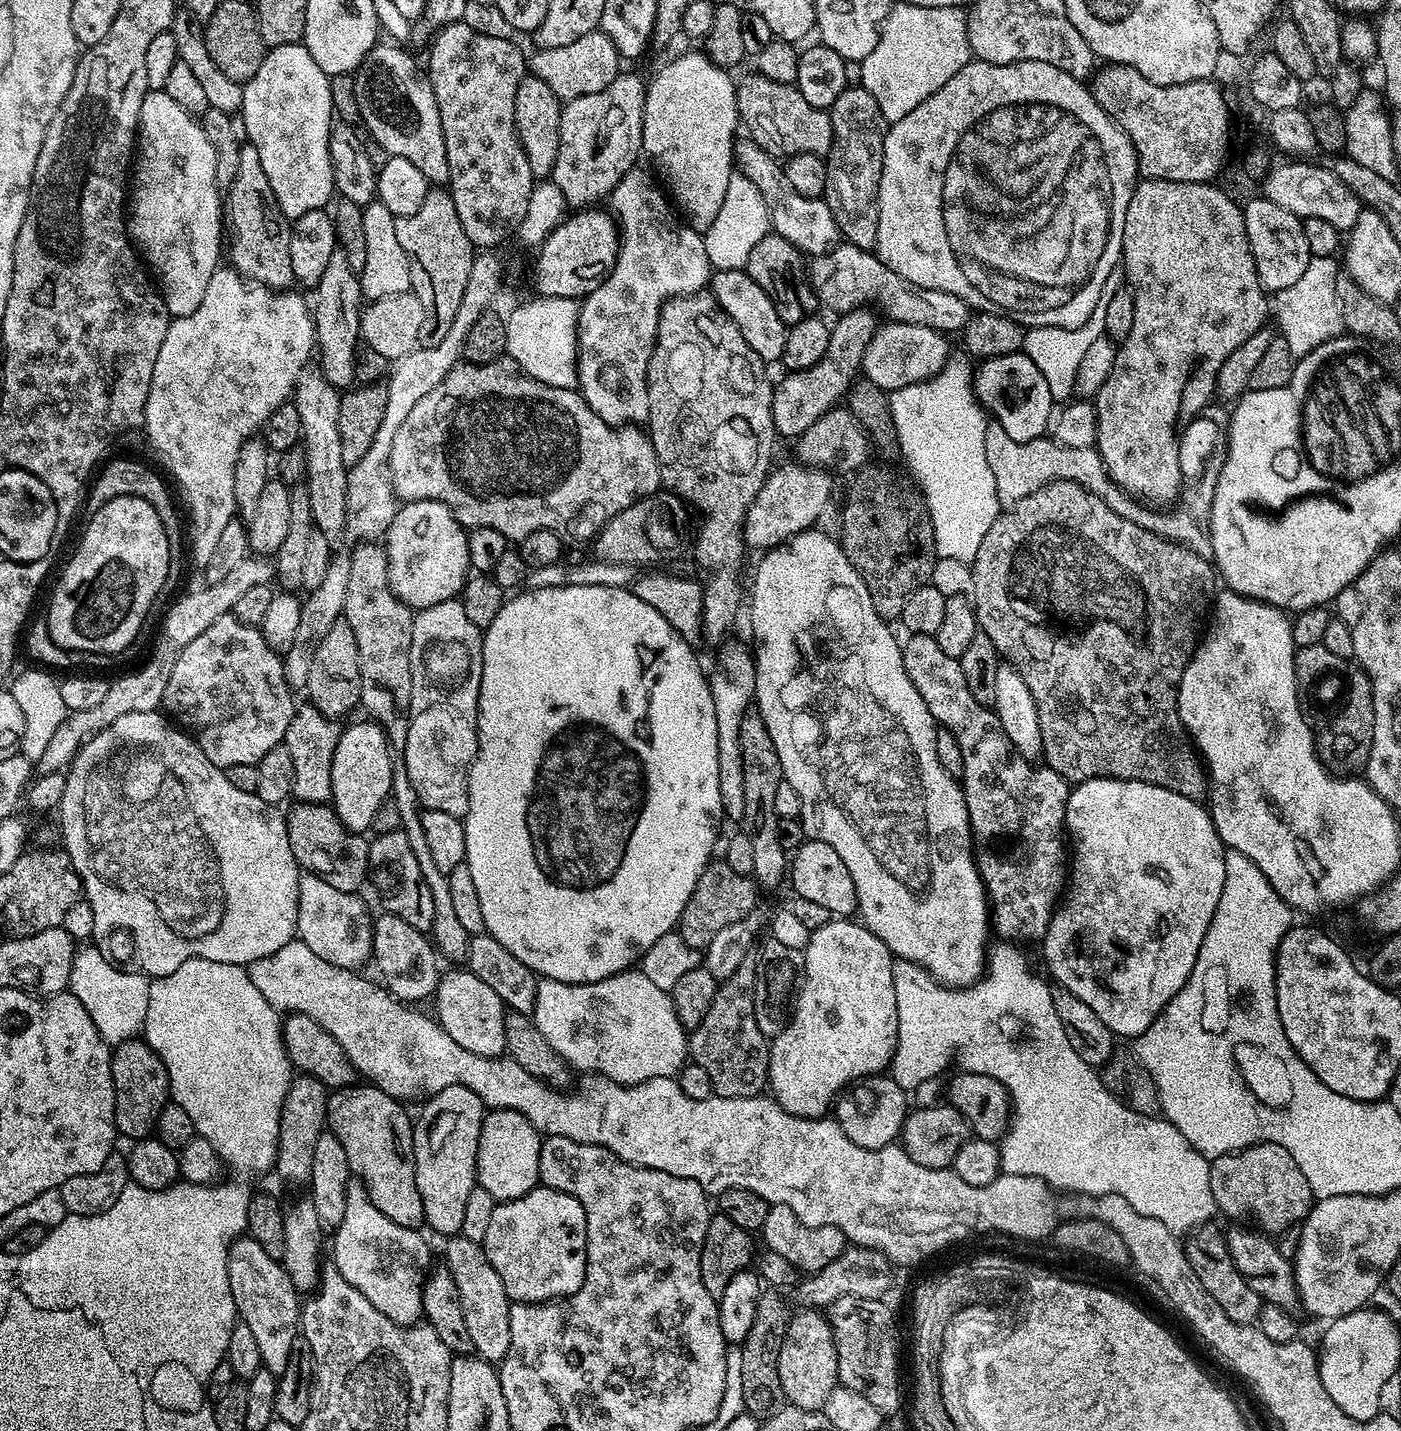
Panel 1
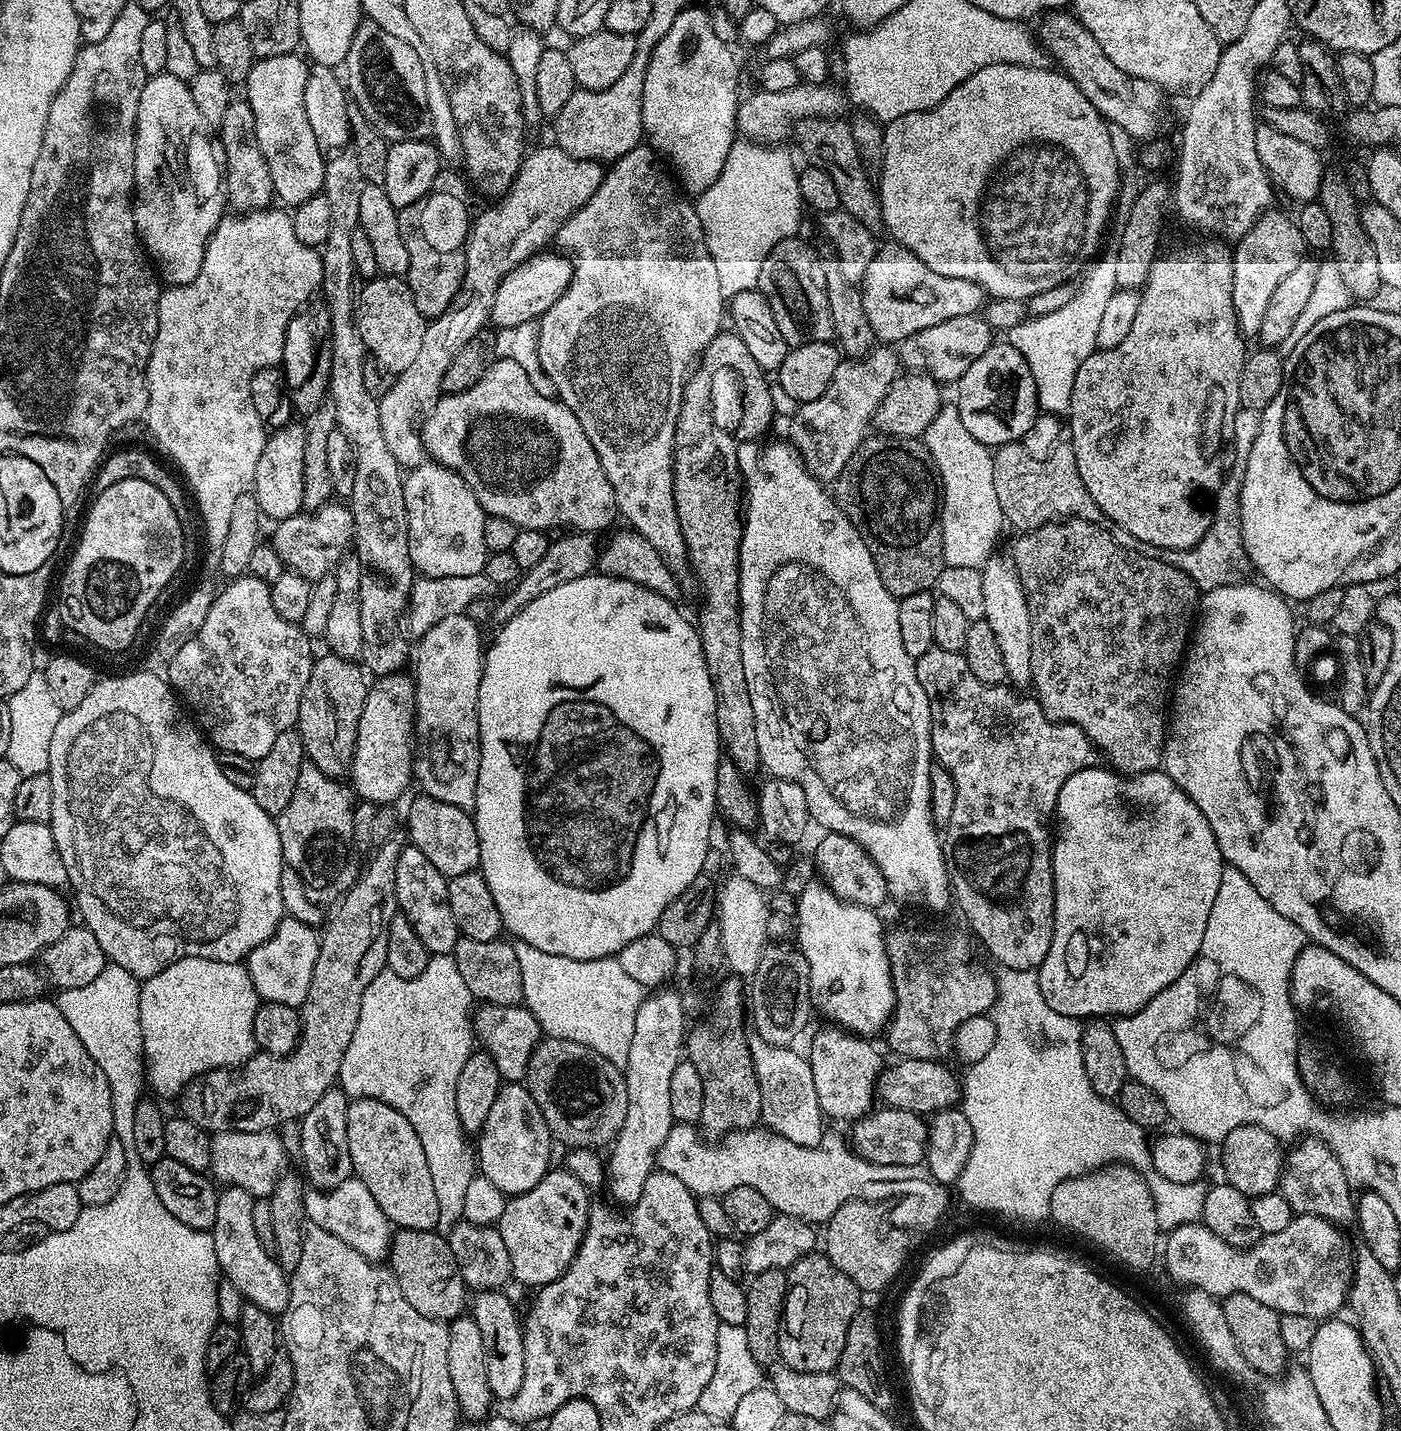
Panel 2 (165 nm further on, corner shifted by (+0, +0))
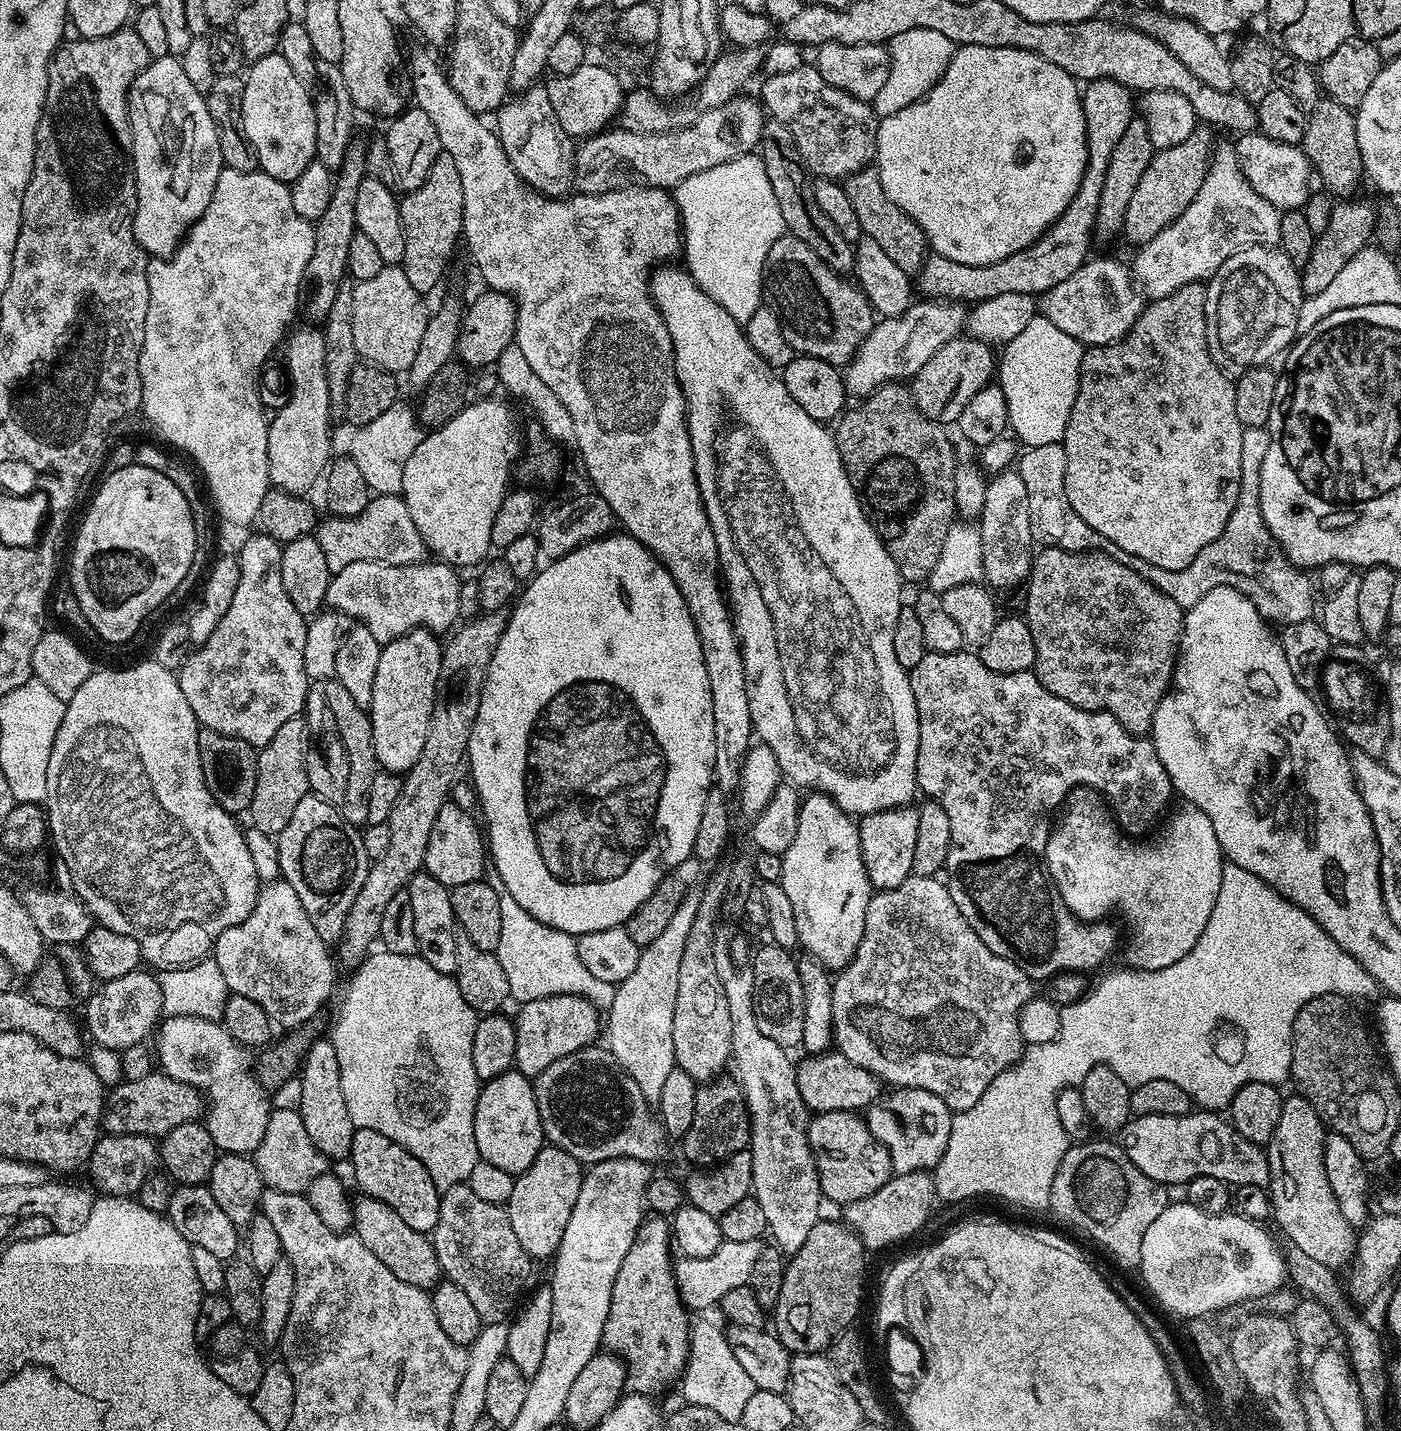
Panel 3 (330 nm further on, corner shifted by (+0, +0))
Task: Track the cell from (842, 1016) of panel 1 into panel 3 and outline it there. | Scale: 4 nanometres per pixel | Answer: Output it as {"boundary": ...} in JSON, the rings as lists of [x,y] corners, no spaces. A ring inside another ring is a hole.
{"boundary":[[[812,792],[801,799],[798,834],[794,834],[794,842],[790,842],[788,849],[782,853],[782,874],[778,883],[782,890],[786,890],[790,903],[794,905],[794,922],[798,922],[800,948],[807,955],[816,956],[818,962],[822,962],[829,970],[839,970],[850,963],[862,942],[866,910],[872,901],[874,889],[862,862],[857,821],[822,792]]]}

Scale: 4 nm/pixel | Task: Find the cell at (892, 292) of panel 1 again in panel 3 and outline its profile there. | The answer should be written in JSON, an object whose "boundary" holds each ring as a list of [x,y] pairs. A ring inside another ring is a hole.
{"boundary":[[[1090,258],[1079,267],[1074,274],[1070,274],[1063,282],[1058,282],[1057,286],[1048,292],[1041,293],[1038,300],[1038,312],[1053,322],[1058,330],[1065,331],[1066,334],[1074,338],[1085,347],[1100,347],[1116,343],[1124,338],[1125,334],[1131,330],[1134,322],[1141,316],[1146,307],[1146,298],[1137,286],[1129,267],[1120,264],[1112,258]]]}

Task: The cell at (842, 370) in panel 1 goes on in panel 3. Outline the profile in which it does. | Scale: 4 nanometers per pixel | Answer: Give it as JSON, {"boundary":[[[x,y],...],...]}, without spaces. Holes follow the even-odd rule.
{"boundary":[[[1090,80],[1083,85],[1080,105],[1084,111],[1086,134],[1088,135],[1088,165],[1082,174],[1082,182],[1066,210],[1056,223],[1035,240],[1026,250],[986,266],[966,266],[962,262],[950,262],[950,258],[932,254],[924,261],[918,273],[918,292],[921,297],[948,302],[963,302],[972,306],[981,300],[998,298],[998,294],[1030,294],[1036,296],[1048,292],[1058,282],[1063,282],[1070,274],[1089,259],[1088,246],[1094,242],[1098,198],[1106,179],[1106,166],[1110,166],[1110,154],[1118,146],[1126,126],[1134,118],[1133,93],[1117,80]]]}

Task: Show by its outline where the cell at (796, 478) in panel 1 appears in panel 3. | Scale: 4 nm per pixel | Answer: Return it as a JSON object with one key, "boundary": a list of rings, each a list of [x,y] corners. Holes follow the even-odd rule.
{"boundary":[[[931,298],[913,302],[902,314],[877,319],[856,355],[843,369],[844,390],[849,397],[863,398],[889,382],[915,376],[946,342],[957,339],[966,328],[966,308],[960,302]]]}

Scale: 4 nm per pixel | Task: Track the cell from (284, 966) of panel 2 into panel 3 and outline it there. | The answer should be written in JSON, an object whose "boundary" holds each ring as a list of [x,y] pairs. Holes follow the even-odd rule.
{"boundary":[[[281,878],[265,883],[256,895],[252,913],[241,924],[230,926],[230,930],[216,939],[214,958],[218,962],[218,970],[222,970],[222,978],[226,978],[229,993],[258,1002],[258,1006],[262,1006],[262,1010],[266,1010],[272,1019],[273,1025],[280,1027],[281,1024],[284,1030],[296,1030],[319,1014],[320,1007],[327,1002],[336,984],[337,965],[328,948],[325,940],[318,938],[318,930],[314,930],[302,902],[298,902],[294,886]]]}

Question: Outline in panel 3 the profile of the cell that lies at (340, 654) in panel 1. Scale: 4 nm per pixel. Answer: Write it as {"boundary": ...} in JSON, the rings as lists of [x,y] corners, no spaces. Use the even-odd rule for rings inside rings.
{"boundary":[[[334,678],[314,680],[309,683],[308,704],[312,706],[321,704],[328,711],[328,716],[332,719],[332,728],[336,731],[337,738],[340,739],[341,750],[344,751],[344,760],[348,763],[348,777],[344,780],[344,789],[341,792],[332,792],[335,790],[336,784],[334,781],[328,780],[331,778],[332,772],[328,769],[323,754],[316,752],[316,750],[309,751],[309,773],[316,774],[316,772],[320,772],[320,776],[313,775],[311,777],[311,791],[317,796],[327,798],[342,814],[342,818],[346,818],[346,822],[357,826],[367,825],[366,806],[370,794],[370,782],[374,782],[374,774],[378,770],[376,755],[374,754],[374,742],[372,741],[371,715],[365,709],[360,708],[358,702],[354,702],[354,697],[350,695],[350,690],[346,690],[346,686],[342,686],[342,682],[338,682]]]}

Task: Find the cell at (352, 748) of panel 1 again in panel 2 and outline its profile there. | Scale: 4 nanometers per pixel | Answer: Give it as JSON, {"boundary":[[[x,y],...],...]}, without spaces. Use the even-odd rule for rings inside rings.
{"boundary":[[[403,671],[375,677],[369,683],[362,718],[358,718],[358,738],[352,755],[350,788],[361,801],[392,806],[413,783],[414,725],[416,722],[416,681]]]}

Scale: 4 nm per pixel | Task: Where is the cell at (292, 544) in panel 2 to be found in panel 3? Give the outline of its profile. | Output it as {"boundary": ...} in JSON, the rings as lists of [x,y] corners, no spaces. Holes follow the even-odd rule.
{"boundary":[[[376,494],[360,516],[329,515],[327,519],[319,521],[314,535],[322,546],[322,554],[326,554],[326,566],[334,574],[354,562],[406,566],[423,564],[429,555],[422,534],[418,534],[418,526],[414,526],[414,518],[410,518],[410,510],[406,510],[403,495]]]}

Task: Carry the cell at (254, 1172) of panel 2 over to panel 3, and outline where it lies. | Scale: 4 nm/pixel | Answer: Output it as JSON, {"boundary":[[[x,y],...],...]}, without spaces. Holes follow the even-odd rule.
{"boundary":[[[295,1107],[271,1109],[266,1134],[256,1148],[254,1159],[265,1185],[283,1192],[307,1193],[310,1182],[325,1175],[330,1167],[328,1157],[310,1142],[310,1134],[306,1134],[306,1126],[302,1126],[302,1118]]]}

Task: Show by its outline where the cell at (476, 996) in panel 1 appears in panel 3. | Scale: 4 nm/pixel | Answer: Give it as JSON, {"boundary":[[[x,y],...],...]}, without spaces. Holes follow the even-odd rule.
{"boundary":[[[539,996],[537,1000],[526,1000],[519,1005],[520,1013],[514,1016],[516,1026],[516,1062],[515,1071],[535,1078],[550,1066],[550,1062],[558,1062],[558,1058],[566,1058],[566,1054],[574,1054],[578,1050],[595,1045],[596,1035],[602,1032],[602,1016],[596,1005],[581,996]]]}

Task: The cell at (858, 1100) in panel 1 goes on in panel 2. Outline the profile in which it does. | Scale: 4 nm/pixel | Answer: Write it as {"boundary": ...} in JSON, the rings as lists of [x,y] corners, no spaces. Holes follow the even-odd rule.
{"boundary":[[[824,1026],[816,1032],[812,1049],[806,1052],[810,1070],[814,1074],[814,1090],[818,1094],[818,1106],[829,1121],[861,1120],[873,1111],[877,1103],[876,1082],[886,1061],[880,1057],[871,1039],[845,1032],[843,1028]]]}

